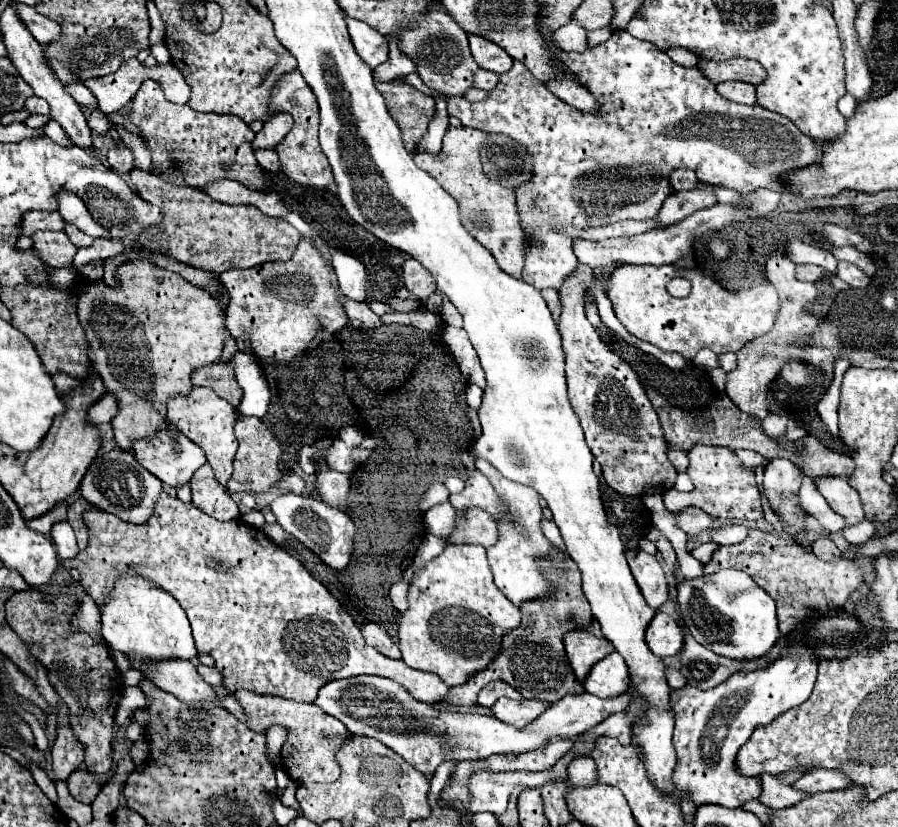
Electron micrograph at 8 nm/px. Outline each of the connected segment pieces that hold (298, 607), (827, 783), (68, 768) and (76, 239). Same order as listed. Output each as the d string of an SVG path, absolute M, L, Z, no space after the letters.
M165 491L159 495L157 503L155 503L155 509L153 509L153 515L149 517L147 523L143 525L133 525L133 523L127 523L127 521L121 521L119 517L113 517L105 511L99 511L99 509L89 509L83 513L85 517L85 525L89 529L89 545L85 551L81 551L81 555L73 557L73 559L67 559L67 561L61 561L61 565L65 569L79 569L81 573L81 585L83 589L95 599L97 605L101 605L105 601L105 597L109 595L109 589L113 589L117 577L119 577L119 571L123 571L125 567L141 573L141 575L147 575L151 577L157 585L161 585L167 593L171 593L179 603L181 607L185 609L185 613L189 615L189 621L191 621L191 627L193 627L193 639L195 639L195 645L197 645L197 651L199 653L207 653L215 659L215 669L223 675L223 685L235 693L239 689L245 689L245 691L253 691L253 693L259 693L259 695L277 695L277 697L283 697L283 699L293 699L293 701L299 701L299 703L313 703L315 697L317 697L317 689L321 689L321 685L325 685L325 681L335 681L335 679L347 679L347 677L353 677L353 675L381 675L381 677L387 677L387 679L393 679L397 681L399 685L403 685L411 697L415 697L417 701L423 701L423 703L437 703L441 699L445 699L445 693L449 691L449 687L439 681L439 677L435 677L433 673L425 673L425 671L417 671L417 669L411 669L407 667L401 659L389 659L385 655L381 655L377 649L369 647L359 631L359 627L353 623L353 617L341 607L341 603L315 579L311 577L311 573L293 557L289 555L283 547L279 547L277 543L273 543L271 539L265 537L265 533L261 529L255 529L247 523L243 523L241 519L231 519L231 521L219 521L219 519L213 519L209 517L207 513L203 513L201 509L197 509L193 503L183 503L179 501L177 497L169 497Z
M815 769L805 773L799 781L793 783L797 791L803 791L807 797L819 793L819 791L837 791L849 787L849 781L845 781L845 775L829 769Z
M67 705L61 707L59 737L53 743L53 781L65 781L75 769L83 765L83 747L75 739L67 723Z
M67 225L67 227L65 227L65 233L69 235L69 239L71 239L71 243L73 243L75 247L89 247L89 245L93 243L93 237L81 233L81 231L79 231L77 227L73 227L73 225Z

